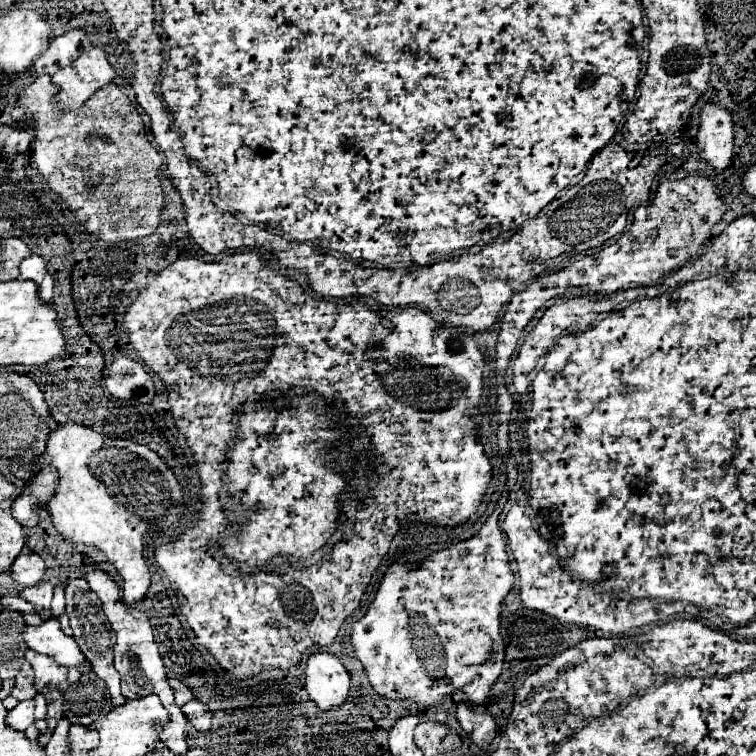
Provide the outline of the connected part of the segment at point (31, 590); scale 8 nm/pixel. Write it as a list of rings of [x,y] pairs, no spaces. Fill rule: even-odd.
[[[41,580],[37,586],[29,586],[19,590],[19,596],[33,604],[33,608],[39,612],[41,620],[47,622],[53,612],[51,612],[51,600],[53,600],[53,584],[47,580]]]

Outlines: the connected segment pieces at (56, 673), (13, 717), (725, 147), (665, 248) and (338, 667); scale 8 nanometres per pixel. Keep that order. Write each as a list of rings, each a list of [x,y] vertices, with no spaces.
[[[33,650],[25,652],[25,660],[33,666],[35,672],[35,688],[39,694],[43,694],[45,688],[57,688],[61,692],[68,689],[68,669],[59,662],[53,662],[53,658],[45,654],[37,654]]]
[[[27,700],[27,702],[19,702],[13,710],[7,712],[5,724],[13,730],[23,732],[27,726],[31,726],[31,718],[33,718],[33,702]]]
[[[705,104],[701,112],[699,134],[697,134],[697,152],[699,158],[709,164],[709,170],[723,172],[729,166],[733,156],[733,122],[731,122],[731,114],[725,108],[717,104]]]
[[[685,176],[683,180],[667,180],[663,178],[653,202],[647,207],[639,207],[635,211],[633,224],[629,232],[625,232],[615,244],[603,248],[593,256],[585,256],[583,260],[571,264],[565,270],[539,276],[531,286],[523,292],[515,294],[507,304],[507,310],[501,318],[499,342],[497,342],[497,364],[499,368],[507,368],[519,334],[531,322],[533,314],[551,298],[567,296],[573,288],[587,288],[591,294],[611,294],[619,288],[631,286],[653,286],[659,278],[675,268],[681,268],[689,258],[701,254],[705,240],[709,238],[711,228],[723,218],[725,204],[719,196],[719,188],[703,176]]]
[[[327,652],[313,654],[307,660],[305,690],[319,710],[337,710],[349,696],[349,672],[337,656]]]

